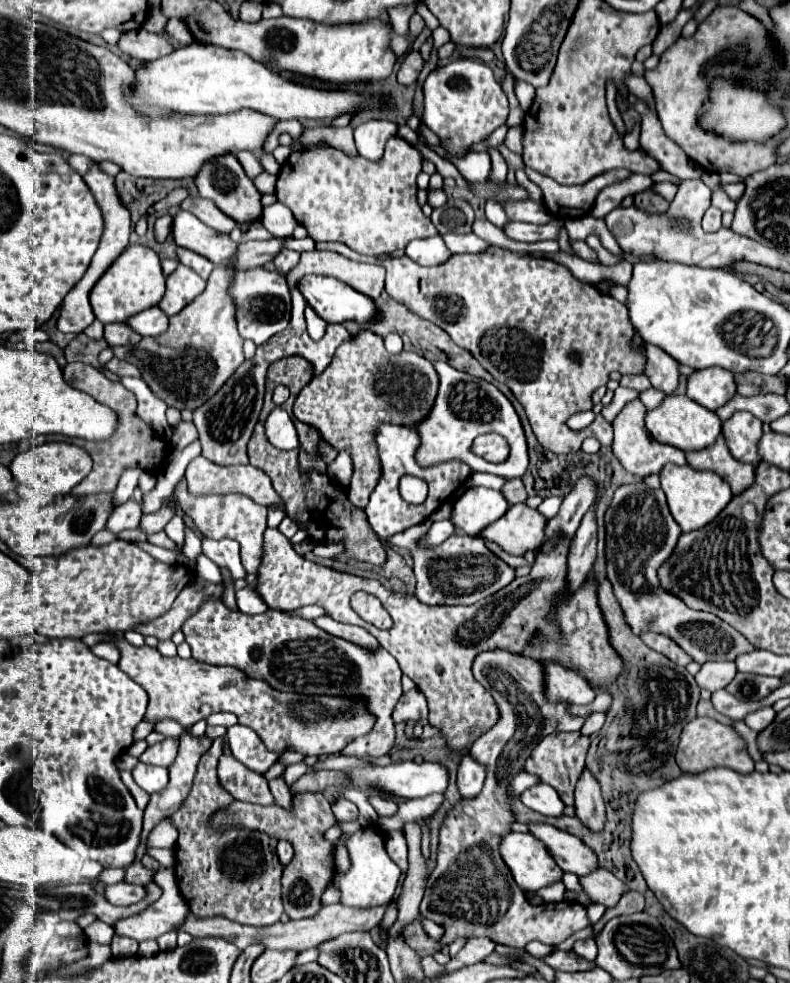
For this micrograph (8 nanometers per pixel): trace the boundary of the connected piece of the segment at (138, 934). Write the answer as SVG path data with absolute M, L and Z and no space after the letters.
M159 869L157 883L163 889L163 895L145 911L133 915L133 919L119 919L113 925L117 935L125 935L141 942L145 939L157 939L183 923L185 899L179 893L173 869Z

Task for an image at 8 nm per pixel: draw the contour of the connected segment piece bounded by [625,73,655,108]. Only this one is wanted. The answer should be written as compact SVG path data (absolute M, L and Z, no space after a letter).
M633 73L625 79L625 85L627 85L629 91L639 99L645 99L648 101L651 108L655 108L655 101L651 87L648 85L643 77L639 77Z

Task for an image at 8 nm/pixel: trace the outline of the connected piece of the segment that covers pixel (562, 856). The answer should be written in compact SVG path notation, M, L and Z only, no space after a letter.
M545 823L529 825L529 829L537 839L541 839L547 845L553 859L563 871L581 877L581 875L589 875L589 871L599 867L595 851L585 847L585 843L581 843L581 839L577 839L575 835Z

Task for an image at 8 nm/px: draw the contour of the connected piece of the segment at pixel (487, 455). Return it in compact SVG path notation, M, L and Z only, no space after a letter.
M487 433L487 435L481 435L481 437L475 439L471 451L473 451L475 455L481 455L481 457L487 459L487 461L499 463L499 461L505 461L505 459L507 459L509 445L507 445L507 441L505 441L501 435Z

